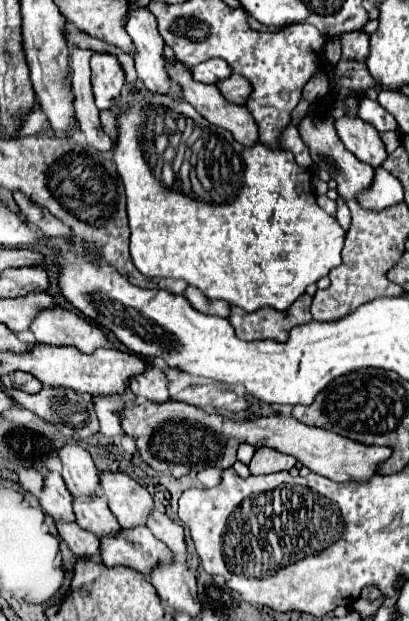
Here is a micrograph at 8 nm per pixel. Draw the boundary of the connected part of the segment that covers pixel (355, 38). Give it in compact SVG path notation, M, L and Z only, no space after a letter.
M353 31L341 35L341 57L365 63L369 57L369 33Z

